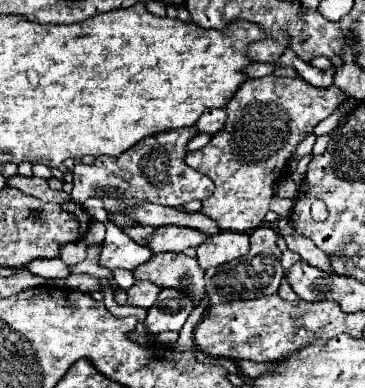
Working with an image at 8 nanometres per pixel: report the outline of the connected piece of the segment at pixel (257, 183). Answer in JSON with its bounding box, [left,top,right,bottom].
[186,77,344,233]

